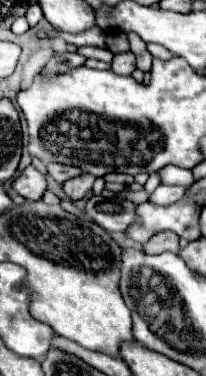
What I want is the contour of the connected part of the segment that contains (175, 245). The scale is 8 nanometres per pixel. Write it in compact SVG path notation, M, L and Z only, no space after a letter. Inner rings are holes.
M161 232L159 236L153 236L145 246L145 252L175 252L179 254L179 236L173 232Z

